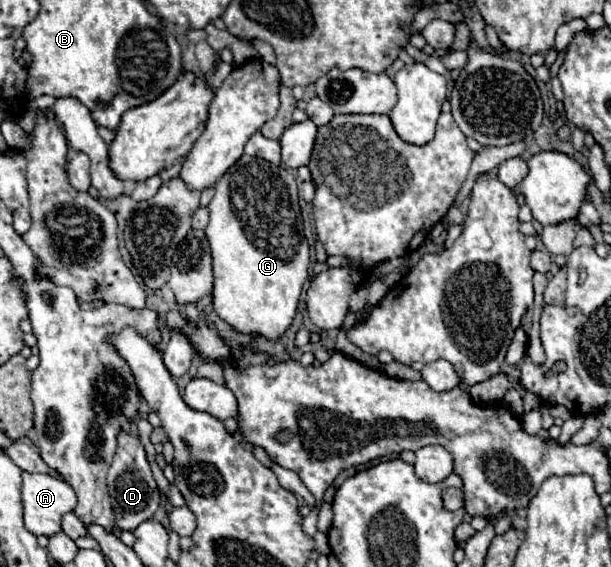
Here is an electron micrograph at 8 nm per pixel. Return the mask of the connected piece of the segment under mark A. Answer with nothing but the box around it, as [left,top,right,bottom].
[22,471,76,537]

